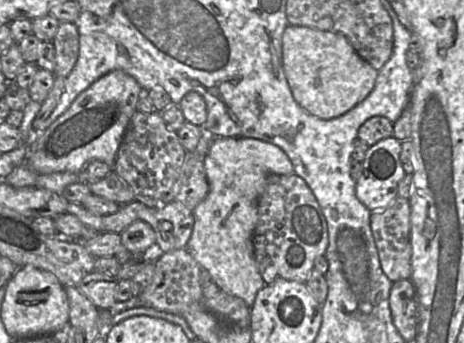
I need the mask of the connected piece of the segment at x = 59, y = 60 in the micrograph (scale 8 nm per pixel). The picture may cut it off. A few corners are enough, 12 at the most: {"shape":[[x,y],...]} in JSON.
{"shape":[[59,21],[52,40],[55,77],[66,78],[79,55],[74,22]]}

